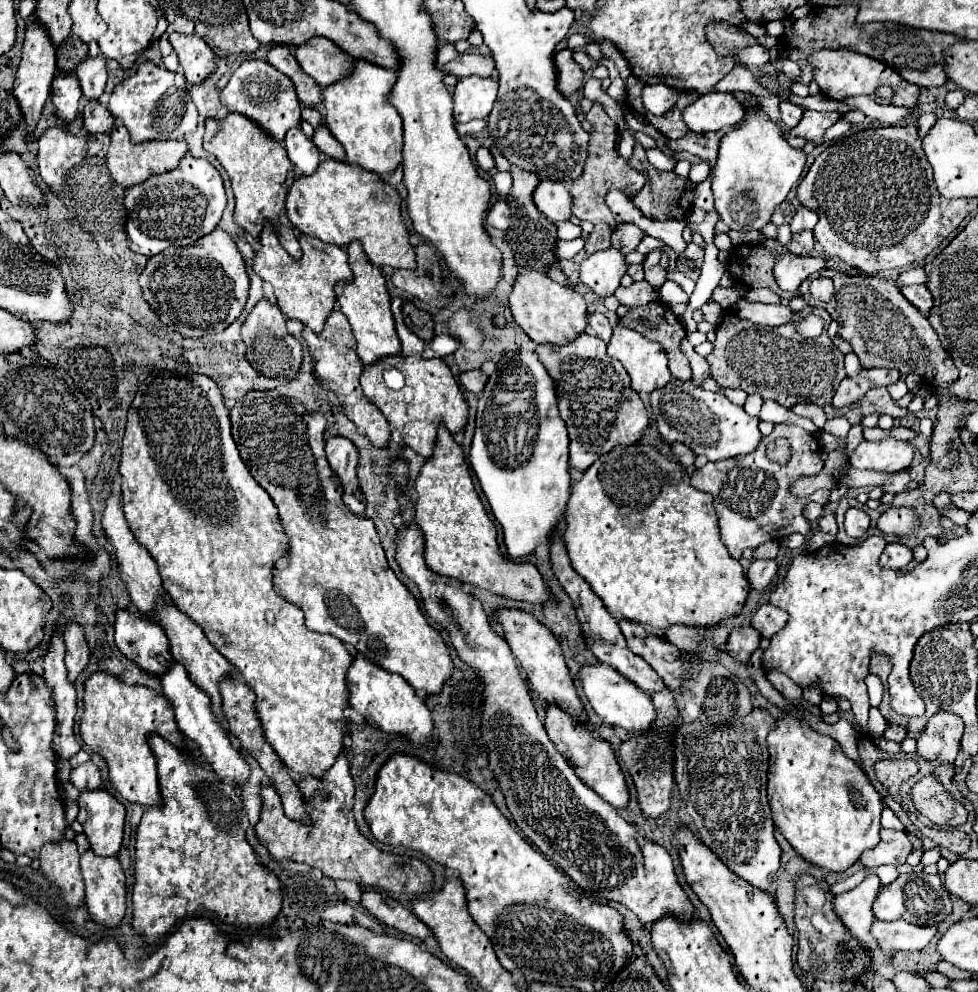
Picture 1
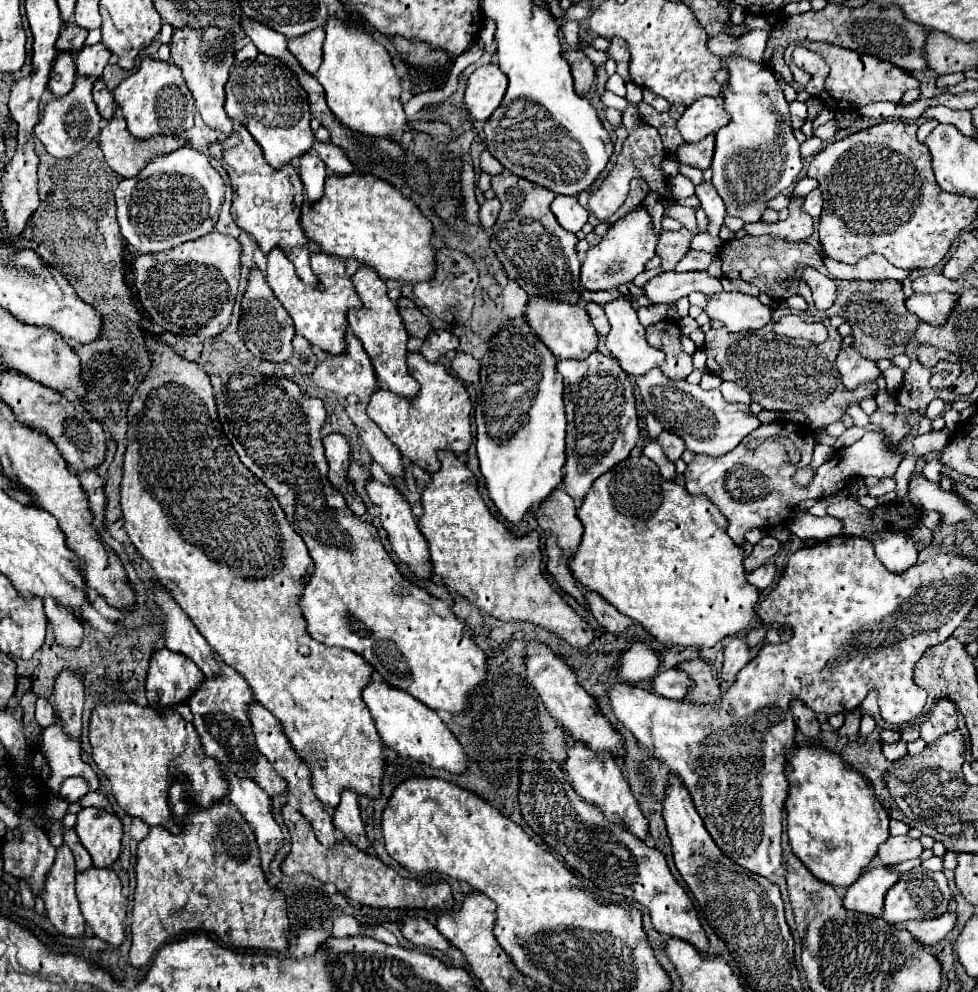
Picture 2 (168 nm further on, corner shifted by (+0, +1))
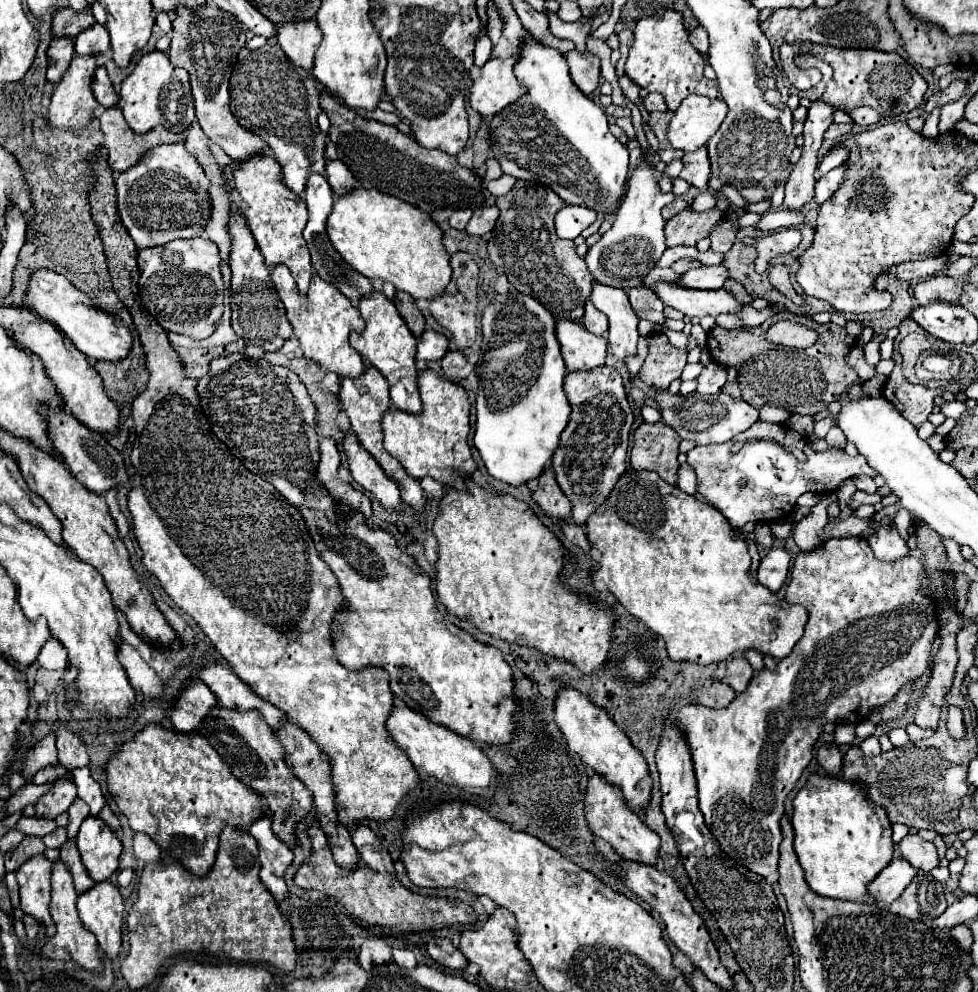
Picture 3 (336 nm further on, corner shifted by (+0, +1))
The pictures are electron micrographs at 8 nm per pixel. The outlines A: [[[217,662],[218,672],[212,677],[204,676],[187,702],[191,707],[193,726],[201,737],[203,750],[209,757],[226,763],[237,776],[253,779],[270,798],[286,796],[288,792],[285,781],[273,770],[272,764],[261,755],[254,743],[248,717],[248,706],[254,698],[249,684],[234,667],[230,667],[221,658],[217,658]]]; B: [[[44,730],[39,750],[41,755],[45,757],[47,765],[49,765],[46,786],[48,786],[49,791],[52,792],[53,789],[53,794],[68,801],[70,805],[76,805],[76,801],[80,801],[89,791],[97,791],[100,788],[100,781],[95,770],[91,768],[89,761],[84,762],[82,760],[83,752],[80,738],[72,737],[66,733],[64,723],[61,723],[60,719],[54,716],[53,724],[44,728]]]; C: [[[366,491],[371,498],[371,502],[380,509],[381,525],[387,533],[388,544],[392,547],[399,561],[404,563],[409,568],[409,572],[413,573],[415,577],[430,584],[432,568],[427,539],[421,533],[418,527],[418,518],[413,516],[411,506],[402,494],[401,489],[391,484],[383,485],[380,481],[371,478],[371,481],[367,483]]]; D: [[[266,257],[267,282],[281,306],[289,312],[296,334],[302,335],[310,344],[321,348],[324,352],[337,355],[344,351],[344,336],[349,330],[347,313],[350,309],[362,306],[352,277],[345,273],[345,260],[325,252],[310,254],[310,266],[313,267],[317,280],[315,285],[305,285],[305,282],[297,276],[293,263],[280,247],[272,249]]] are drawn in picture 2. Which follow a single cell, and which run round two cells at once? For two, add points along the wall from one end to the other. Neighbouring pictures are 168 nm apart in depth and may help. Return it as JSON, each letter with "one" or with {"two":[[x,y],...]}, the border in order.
{"A":"one","B":{"two":[[90,790],[88,782],[82,776],[73,775],[69,776],[60,785],[56,794]]},"C":"one","D":"one"}

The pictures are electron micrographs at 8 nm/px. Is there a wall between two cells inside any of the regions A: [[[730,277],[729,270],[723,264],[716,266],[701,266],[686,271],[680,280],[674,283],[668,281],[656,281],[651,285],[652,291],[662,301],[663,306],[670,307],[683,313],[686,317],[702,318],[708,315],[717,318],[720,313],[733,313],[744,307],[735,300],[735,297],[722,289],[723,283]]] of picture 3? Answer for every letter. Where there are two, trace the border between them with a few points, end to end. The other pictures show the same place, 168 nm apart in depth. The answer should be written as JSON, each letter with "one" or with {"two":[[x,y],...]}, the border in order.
{"A":{"two":[[675,283],[681,286],[700,289],[721,288]]}}

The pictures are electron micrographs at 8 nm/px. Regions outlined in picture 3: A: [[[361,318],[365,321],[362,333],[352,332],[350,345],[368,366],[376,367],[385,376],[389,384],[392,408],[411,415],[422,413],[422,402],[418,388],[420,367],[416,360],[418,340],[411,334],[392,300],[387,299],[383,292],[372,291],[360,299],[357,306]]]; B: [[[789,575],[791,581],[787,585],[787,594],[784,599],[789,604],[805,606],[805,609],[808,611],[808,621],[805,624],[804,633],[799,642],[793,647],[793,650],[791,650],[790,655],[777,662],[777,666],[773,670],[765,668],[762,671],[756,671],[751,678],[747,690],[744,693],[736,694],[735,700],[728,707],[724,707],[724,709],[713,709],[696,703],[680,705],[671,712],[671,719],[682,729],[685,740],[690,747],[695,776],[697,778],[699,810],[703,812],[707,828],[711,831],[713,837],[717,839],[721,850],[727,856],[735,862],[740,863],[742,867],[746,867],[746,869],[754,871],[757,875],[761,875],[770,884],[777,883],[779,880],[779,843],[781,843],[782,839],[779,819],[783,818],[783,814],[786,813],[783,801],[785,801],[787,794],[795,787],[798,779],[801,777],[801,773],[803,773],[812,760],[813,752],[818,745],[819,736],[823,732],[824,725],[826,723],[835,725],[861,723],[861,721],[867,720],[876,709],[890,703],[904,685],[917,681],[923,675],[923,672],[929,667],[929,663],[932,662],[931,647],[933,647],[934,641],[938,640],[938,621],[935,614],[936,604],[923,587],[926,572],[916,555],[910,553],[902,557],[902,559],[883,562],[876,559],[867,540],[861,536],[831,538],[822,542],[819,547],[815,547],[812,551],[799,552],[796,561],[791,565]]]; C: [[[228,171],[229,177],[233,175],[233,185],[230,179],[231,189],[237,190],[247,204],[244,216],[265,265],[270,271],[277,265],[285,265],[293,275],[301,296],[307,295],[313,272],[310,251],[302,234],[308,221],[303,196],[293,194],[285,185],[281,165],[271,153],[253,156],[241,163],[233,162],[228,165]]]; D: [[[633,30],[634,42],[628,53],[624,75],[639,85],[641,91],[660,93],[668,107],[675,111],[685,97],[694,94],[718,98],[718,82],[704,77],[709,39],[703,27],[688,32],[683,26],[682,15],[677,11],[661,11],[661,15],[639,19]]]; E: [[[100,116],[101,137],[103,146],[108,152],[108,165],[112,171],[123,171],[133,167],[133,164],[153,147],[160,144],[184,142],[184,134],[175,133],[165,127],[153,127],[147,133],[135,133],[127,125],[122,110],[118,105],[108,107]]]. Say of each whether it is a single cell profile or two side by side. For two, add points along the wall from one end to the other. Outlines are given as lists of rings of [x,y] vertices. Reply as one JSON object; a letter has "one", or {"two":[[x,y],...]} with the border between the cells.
{"A":"one","B":"one","C":"one","D":{"two":[[688,32],[688,41],[704,57]]},"E":"one"}

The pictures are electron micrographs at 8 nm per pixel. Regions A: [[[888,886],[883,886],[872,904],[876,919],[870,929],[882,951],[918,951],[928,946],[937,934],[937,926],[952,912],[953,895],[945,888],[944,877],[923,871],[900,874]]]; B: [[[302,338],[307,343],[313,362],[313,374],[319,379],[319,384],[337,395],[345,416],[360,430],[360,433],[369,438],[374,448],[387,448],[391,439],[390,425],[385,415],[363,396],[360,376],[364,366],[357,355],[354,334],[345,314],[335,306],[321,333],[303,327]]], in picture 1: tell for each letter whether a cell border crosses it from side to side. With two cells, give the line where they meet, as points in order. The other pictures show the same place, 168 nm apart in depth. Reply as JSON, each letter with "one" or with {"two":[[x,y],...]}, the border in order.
{"A":{"two":[[876,920],[903,919],[914,924],[936,926]]},"B":"one"}

